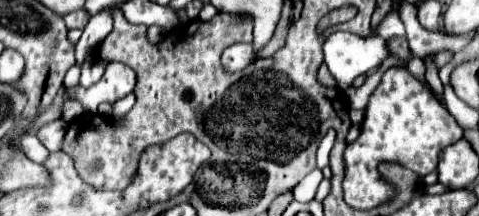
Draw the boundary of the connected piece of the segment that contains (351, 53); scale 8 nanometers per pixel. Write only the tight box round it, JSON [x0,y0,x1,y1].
[323,31,389,91]

